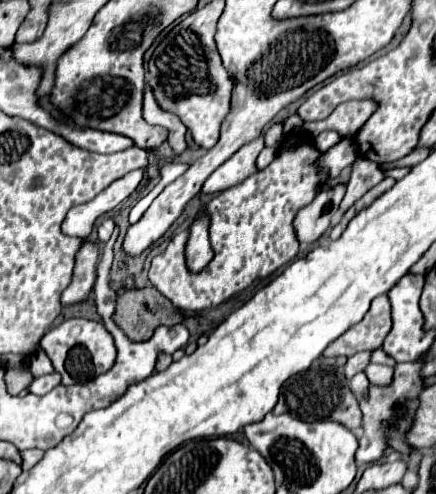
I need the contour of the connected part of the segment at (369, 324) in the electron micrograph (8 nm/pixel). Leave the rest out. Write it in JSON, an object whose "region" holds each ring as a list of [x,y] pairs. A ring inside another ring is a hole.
{"region":[[[382,294],[373,300],[369,314],[349,330],[349,334],[337,338],[325,348],[325,356],[353,356],[363,350],[375,350],[383,344],[391,328],[391,306],[387,294]]]}

